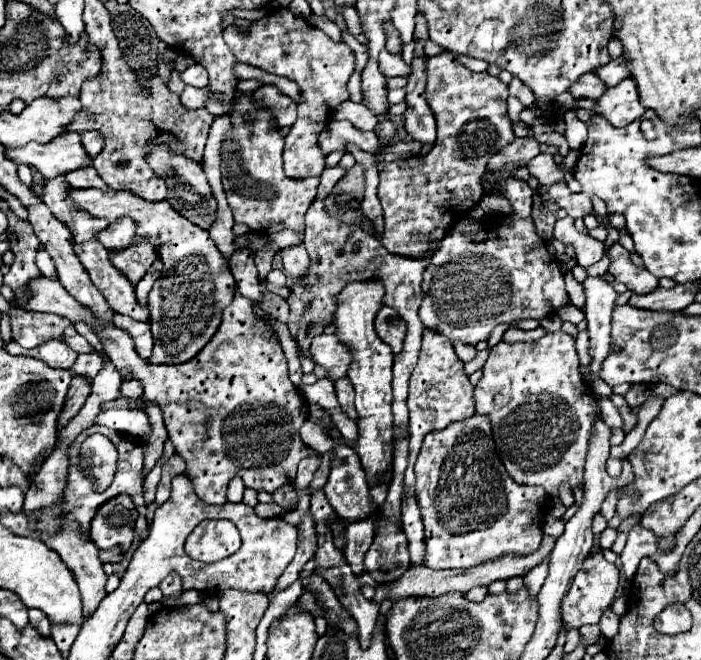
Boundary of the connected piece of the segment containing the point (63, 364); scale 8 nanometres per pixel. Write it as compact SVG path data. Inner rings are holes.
M11 341L5 349L13 355L27 355L27 357L41 359L49 367L59 367L59 369L69 369L77 359L77 353L61 341L47 341L35 347L35 349L23 349L23 347L19 347L17 343Z

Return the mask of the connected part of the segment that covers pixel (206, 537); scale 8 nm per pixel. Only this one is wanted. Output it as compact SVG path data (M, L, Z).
M205 521L195 527L195 531L186 539L184 550L193 559L213 563L241 547L241 537L233 523Z

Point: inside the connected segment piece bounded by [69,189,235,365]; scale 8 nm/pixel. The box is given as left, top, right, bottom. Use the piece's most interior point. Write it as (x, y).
(195, 286)

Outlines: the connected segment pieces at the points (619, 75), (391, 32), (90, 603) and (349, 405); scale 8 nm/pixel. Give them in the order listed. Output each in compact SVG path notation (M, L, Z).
M625 57L613 59L613 61L609 61L607 65L597 67L593 73L595 73L607 87L615 87L615 85L619 85L623 79L629 77L629 75L627 75L627 67L625 67Z
M385 23L385 35L387 35L387 51L395 53L395 55L401 55L403 41L401 41L399 31L391 23Z
M69 523L67 527L63 527L63 529L61 529L59 533L55 533L53 537L45 535L45 531L41 531L41 535L43 535L43 541L45 541L53 551L59 553L59 557L69 565L69 569L71 569L73 575L77 577L77 585L79 585L81 601L83 601L83 615L85 615L85 619L89 619L89 617L97 611L101 599L107 595L107 593L105 593L107 575L105 575L105 571L103 571L101 561L97 559L97 547L93 545L93 541L85 539L85 535L81 535L81 531L77 531L77 525L75 525L75 523Z
M341 377L335 381L335 393L337 393L337 399L343 407L343 411L351 417L351 419L357 419L357 411L355 411L355 405L353 405L353 385L349 381L349 377Z

